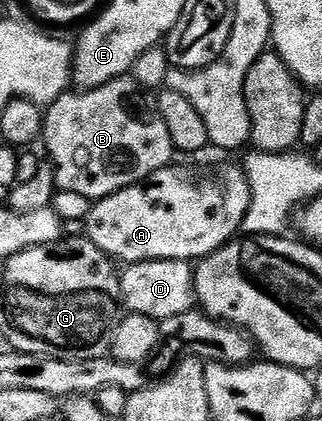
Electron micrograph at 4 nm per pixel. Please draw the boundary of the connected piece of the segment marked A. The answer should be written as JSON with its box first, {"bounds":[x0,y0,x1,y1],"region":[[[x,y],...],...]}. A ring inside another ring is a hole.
{"bounds":[84,166,249,264],"region":[[[167,166],[156,170],[147,180],[141,180],[139,184],[128,186],[116,194],[106,196],[104,199],[97,201],[97,203],[91,207],[84,221],[84,227],[86,227],[86,232],[84,231],[85,239],[94,243],[105,256],[109,256],[115,261],[122,260],[121,262],[125,262],[126,264],[135,264],[141,260],[188,260],[197,262],[201,260],[202,257],[212,255],[216,249],[223,248],[224,245],[233,241],[235,237],[239,235],[242,223],[244,222],[244,216],[249,210],[249,184],[243,169],[238,166],[236,166],[236,168],[222,168],[219,172],[214,172],[211,176],[204,177],[197,176],[190,168],[174,167],[175,166]]]}

